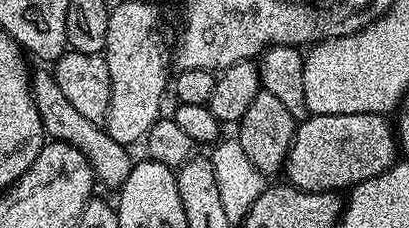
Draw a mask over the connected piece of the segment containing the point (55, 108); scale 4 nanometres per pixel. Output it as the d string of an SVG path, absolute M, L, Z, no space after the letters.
M38 67L33 70L30 79L30 90L34 93L34 102L36 109L40 111L42 126L46 132L47 138L55 141L69 141L79 149L88 159L88 163L94 169L95 178L106 185L121 187L124 179L132 171L135 162L130 158L131 150L127 146L116 143L112 135L108 135L102 125L91 123L89 119L84 119L72 103L68 103L64 91L60 91L60 86L56 83L53 72L46 67Z

